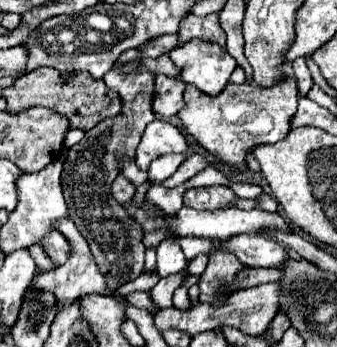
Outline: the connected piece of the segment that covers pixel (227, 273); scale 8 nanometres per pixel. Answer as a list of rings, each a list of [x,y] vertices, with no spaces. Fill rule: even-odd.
[[[215,251],[209,255],[209,265],[207,269],[203,271],[201,275],[201,281],[199,281],[199,289],[201,289],[201,295],[199,299],[203,303],[215,303],[215,289],[219,285],[225,285],[231,293],[231,285],[233,285],[233,279],[235,279],[235,273],[243,269],[243,265],[239,265],[237,257],[231,255],[231,253],[225,253],[225,251]]]

